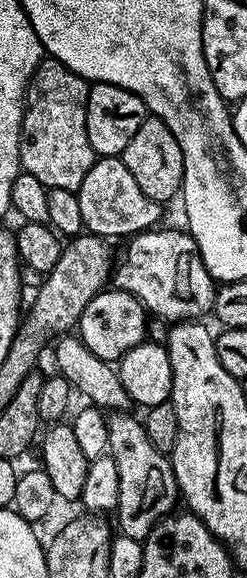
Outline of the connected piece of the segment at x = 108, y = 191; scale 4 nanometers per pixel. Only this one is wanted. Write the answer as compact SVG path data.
M97 157L91 171L87 171L83 183L75 192L85 229L99 238L128 239L135 233L152 230L160 222L157 220L161 217L162 202L147 199L147 195L143 195L139 183L135 183L121 157Z

